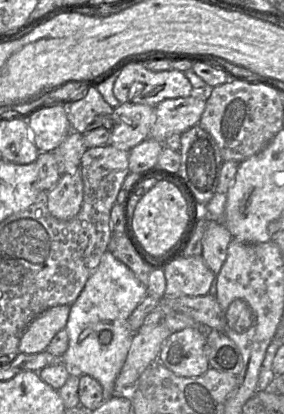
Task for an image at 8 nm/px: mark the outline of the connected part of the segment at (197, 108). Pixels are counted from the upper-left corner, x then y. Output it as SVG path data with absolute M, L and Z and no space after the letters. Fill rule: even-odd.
M207 91L189 97L166 99L155 106L155 122L148 138L164 142L172 134L182 134L197 125L205 109Z

